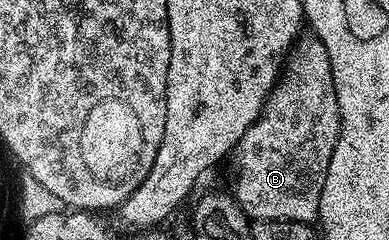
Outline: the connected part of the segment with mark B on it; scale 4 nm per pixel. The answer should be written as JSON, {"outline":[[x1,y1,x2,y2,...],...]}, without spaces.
{"outline":[[314,33,304,34,296,39,295,46,287,56,285,70,268,95,259,120,248,129,245,137,241,137,233,152,236,175,233,194,248,219,314,224,319,217,321,189,325,185,325,173,339,140,340,129,341,113,337,105,337,89,333,85,329,53,325,53,325,45,321,45]]}

